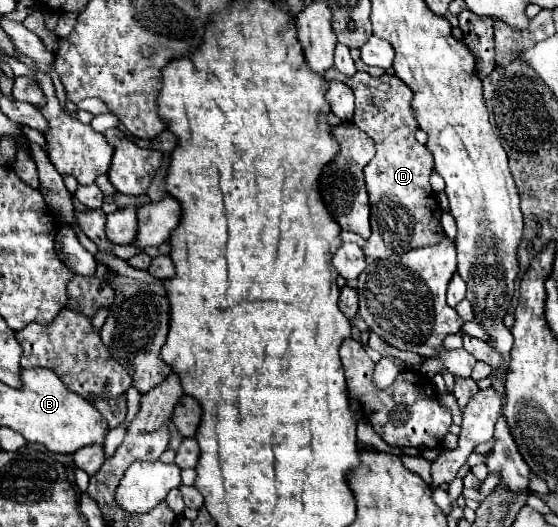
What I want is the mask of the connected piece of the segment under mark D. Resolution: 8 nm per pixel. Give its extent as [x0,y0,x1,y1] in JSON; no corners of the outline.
[324,68,446,258]

